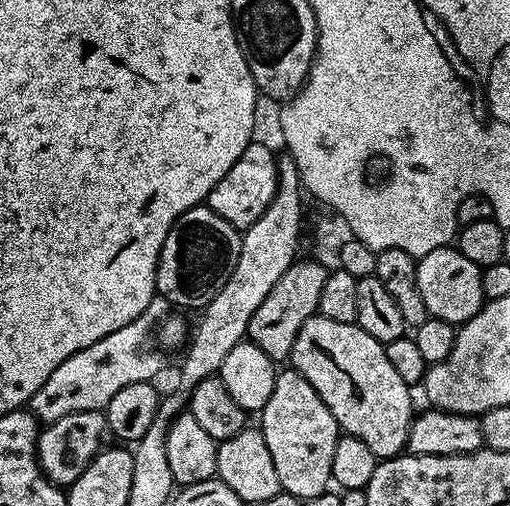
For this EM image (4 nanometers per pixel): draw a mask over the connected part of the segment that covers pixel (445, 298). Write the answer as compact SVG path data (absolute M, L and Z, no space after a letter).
M458 247L438 248L418 257L415 269L417 290L421 290L428 317L462 326L483 309L485 301L481 290L481 269L469 262L469 258L465 258Z

